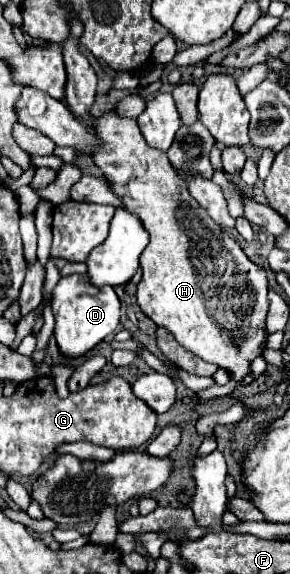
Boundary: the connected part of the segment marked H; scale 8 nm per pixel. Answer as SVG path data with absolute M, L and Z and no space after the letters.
M106 112L96 126L102 138L102 150L96 150L94 162L102 174L108 176L116 194L122 196L124 208L140 216L144 228L150 234L150 244L140 256L142 282L138 284L136 300L140 310L156 324L174 334L176 342L188 352L200 356L206 362L228 368L232 380L242 380L248 374L250 362L262 354L266 346L266 312L268 312L268 280L266 270L254 264L238 242L226 236L220 226L206 214L206 210L190 196L186 184L172 170L168 156L148 148L138 130L138 124L130 118L120 118L114 112Z

